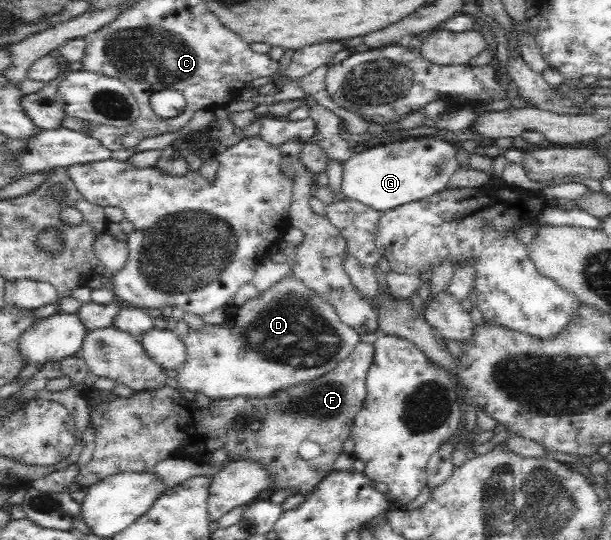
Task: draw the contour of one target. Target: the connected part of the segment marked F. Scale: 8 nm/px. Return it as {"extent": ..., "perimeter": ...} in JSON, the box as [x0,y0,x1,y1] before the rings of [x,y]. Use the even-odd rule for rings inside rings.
{"extent":[75,341,373,500],"perimeter":[[[360,341],[354,347],[354,350],[350,353],[348,358],[339,362],[331,371],[325,372],[323,375],[317,376],[315,379],[310,379],[307,380],[307,382],[298,383],[290,387],[284,387],[283,390],[276,391],[271,395],[263,397],[254,398],[239,396],[223,399],[210,399],[208,406],[206,407],[200,407],[198,403],[196,403],[195,399],[190,400],[190,398],[182,396],[182,394],[179,393],[178,388],[172,387],[157,388],[155,391],[150,392],[135,392],[130,396],[130,398],[126,398],[124,395],[118,396],[118,398],[108,400],[108,403],[105,405],[104,402],[102,402],[102,404],[98,404],[96,410],[90,410],[90,422],[97,427],[96,447],[92,453],[91,460],[84,466],[81,466],[79,474],[75,480],[76,486],[86,489],[92,486],[92,484],[96,484],[96,482],[100,482],[100,480],[104,480],[104,478],[108,478],[108,476],[116,476],[116,474],[120,472],[153,472],[154,466],[156,466],[157,462],[160,462],[160,460],[166,460],[166,458],[173,455],[181,455],[189,457],[197,462],[206,463],[207,459],[213,452],[224,449],[227,458],[225,464],[238,462],[238,460],[249,460],[254,464],[256,464],[256,462],[257,464],[261,464],[261,467],[266,471],[266,474],[269,476],[269,485],[261,490],[257,500],[264,499],[270,494],[274,494],[280,490],[289,490],[292,496],[296,496],[296,494],[299,494],[300,496],[307,495],[313,490],[315,484],[318,484],[320,480],[326,478],[334,470],[334,462],[336,462],[336,459],[343,452],[343,443],[350,436],[354,417],[362,408],[366,396],[365,376],[367,370],[371,367],[372,359],[373,344]],[[305,442],[315,442],[318,444],[320,447],[320,454],[314,456],[314,458],[310,460],[305,460],[300,455],[300,447]]]}

